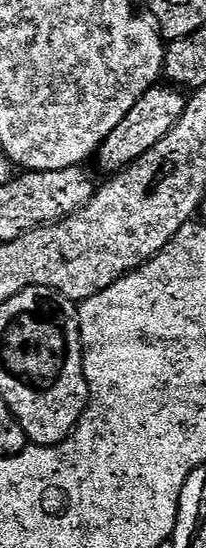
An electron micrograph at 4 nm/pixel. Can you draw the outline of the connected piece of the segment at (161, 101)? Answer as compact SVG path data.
M162 87L149 88L142 99L136 102L136 106L128 110L124 122L120 122L120 126L116 126L116 130L112 130L112 134L108 134L106 140L99 145L96 159L98 158L100 171L106 172L105 174L117 174L127 168L136 158L148 154L148 150L152 150L152 146L156 146L156 142L160 142L160 138L164 138L164 134L172 130L180 114L184 114L187 97L177 87Z

